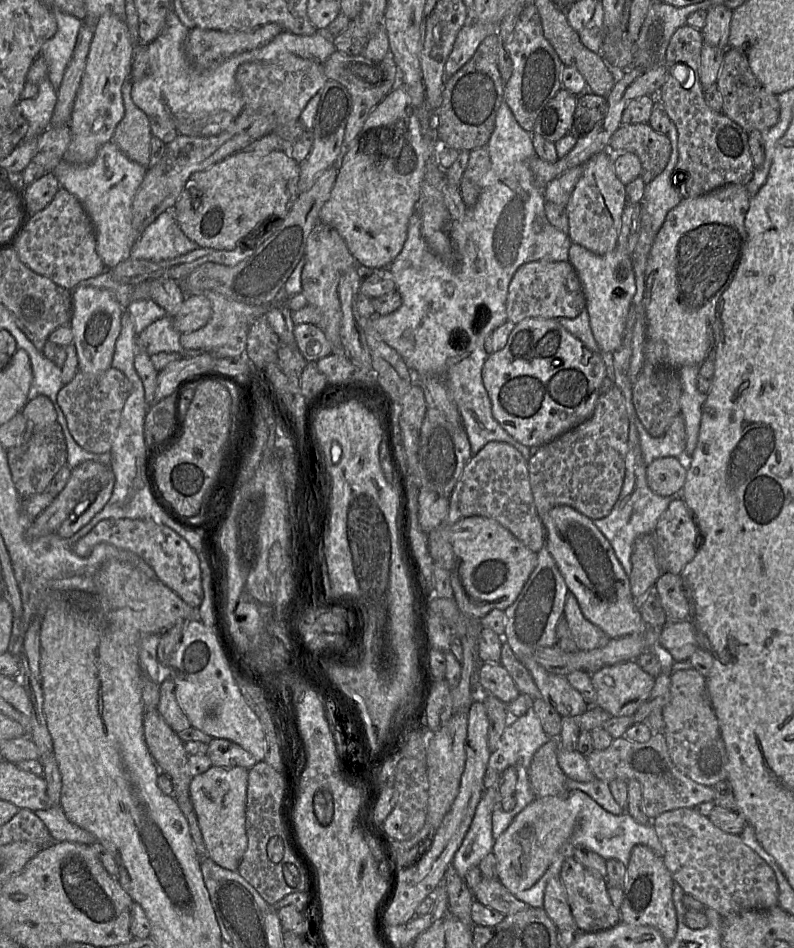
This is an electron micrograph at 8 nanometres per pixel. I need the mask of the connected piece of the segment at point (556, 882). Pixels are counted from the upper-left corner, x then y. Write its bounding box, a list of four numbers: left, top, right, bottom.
[543,876,578,932]

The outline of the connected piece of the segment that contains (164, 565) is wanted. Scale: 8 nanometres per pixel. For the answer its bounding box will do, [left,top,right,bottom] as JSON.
[79,519,204,608]

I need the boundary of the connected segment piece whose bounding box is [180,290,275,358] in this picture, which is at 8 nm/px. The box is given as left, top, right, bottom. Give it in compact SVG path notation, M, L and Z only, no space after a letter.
M211 291L202 292L211 303L212 314L208 323L194 331L183 333L180 336L180 344L187 350L197 350L212 354L215 358L230 358L245 355L247 336L251 325L275 306L271 304L247 305L233 301L227 297Z

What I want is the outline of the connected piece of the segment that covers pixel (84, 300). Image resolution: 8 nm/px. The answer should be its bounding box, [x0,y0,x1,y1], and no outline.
[70,286,124,375]

